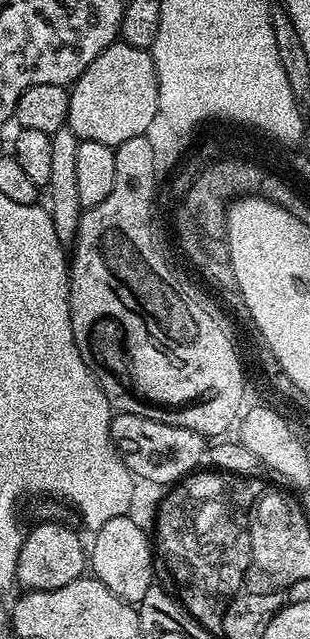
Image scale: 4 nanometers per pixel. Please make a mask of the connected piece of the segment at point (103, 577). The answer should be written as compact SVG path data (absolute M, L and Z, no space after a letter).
M126 516L123 518L116 518L115 520L107 520L107 524L103 524L92 535L93 546L91 542L91 549L87 554L87 562L91 567L92 577L98 582L102 582L106 590L111 591L115 598L120 598L125 604L140 604L143 596L147 596L147 588L155 585L155 578L153 578L153 558L155 562L155 546L149 538L145 535L145 530L139 523L133 519L133 516Z

